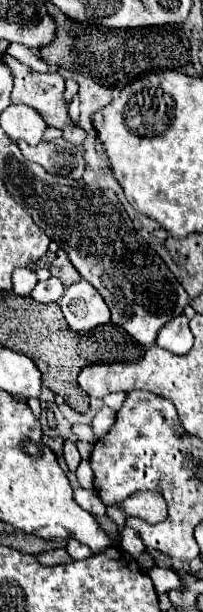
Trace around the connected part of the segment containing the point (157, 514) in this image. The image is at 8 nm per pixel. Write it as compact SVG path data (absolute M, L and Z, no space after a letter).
M136 492L120 506L108 506L108 516L118 524L118 530L122 530L126 516L138 516L148 524L160 524L168 516L168 506L156 492Z

